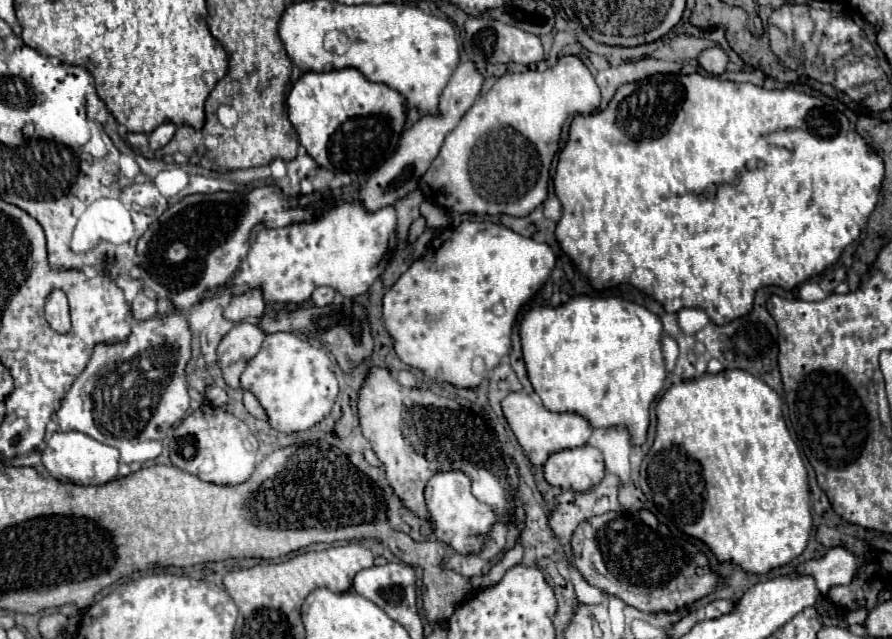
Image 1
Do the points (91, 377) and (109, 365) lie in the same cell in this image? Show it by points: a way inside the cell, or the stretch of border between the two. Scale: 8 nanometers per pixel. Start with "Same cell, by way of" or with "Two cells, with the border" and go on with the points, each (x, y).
Same cell, by way of (100, 373)

